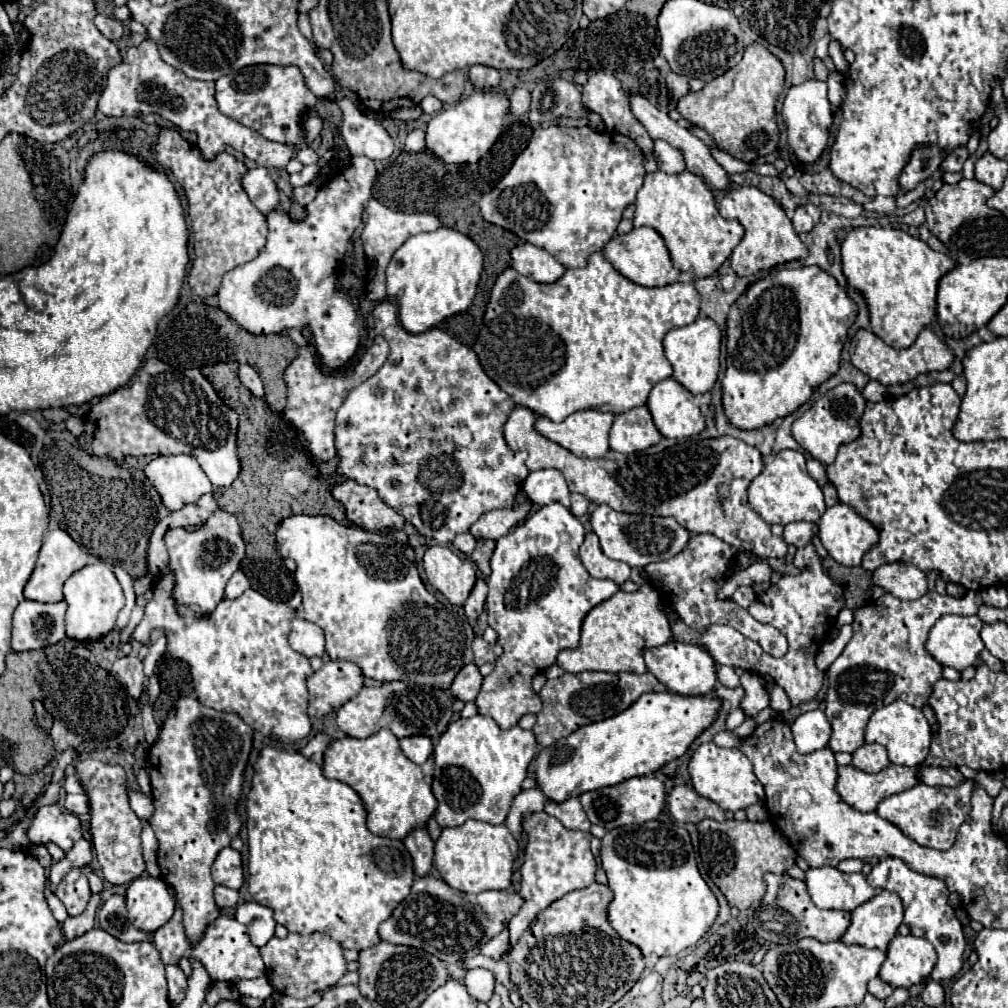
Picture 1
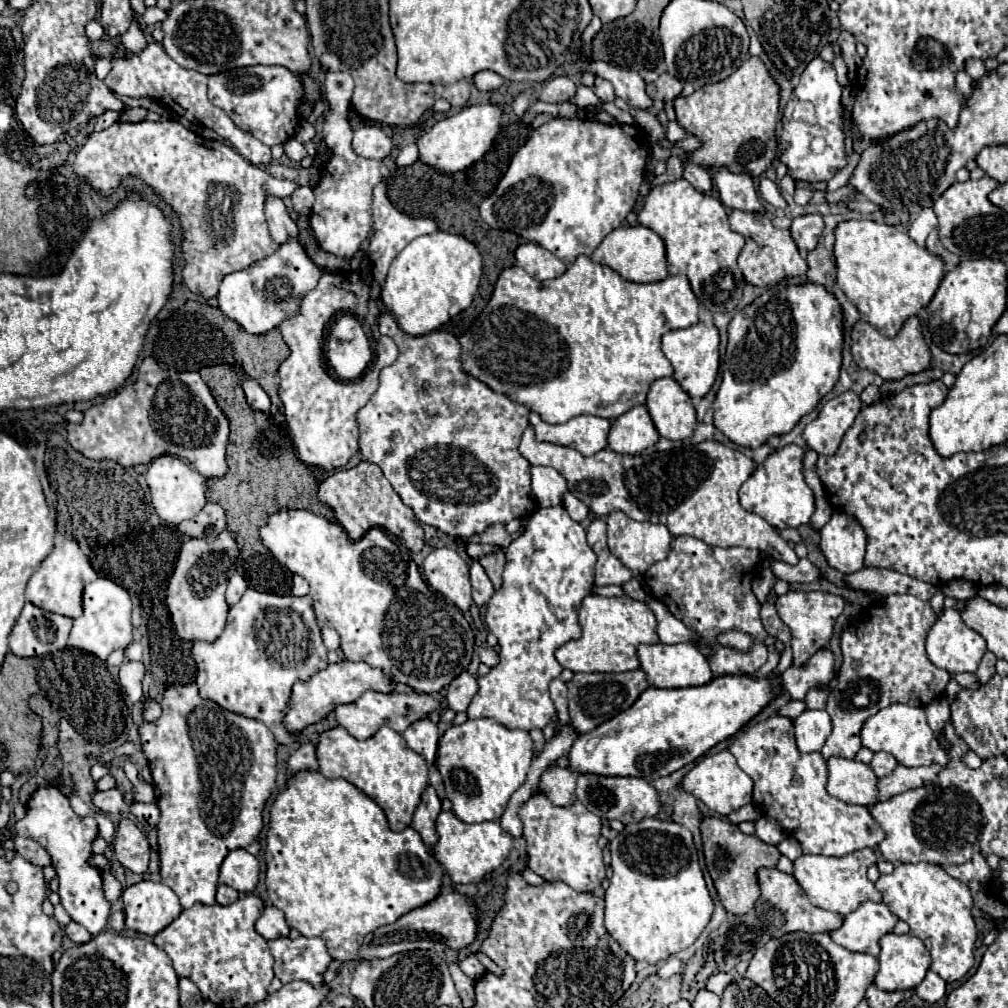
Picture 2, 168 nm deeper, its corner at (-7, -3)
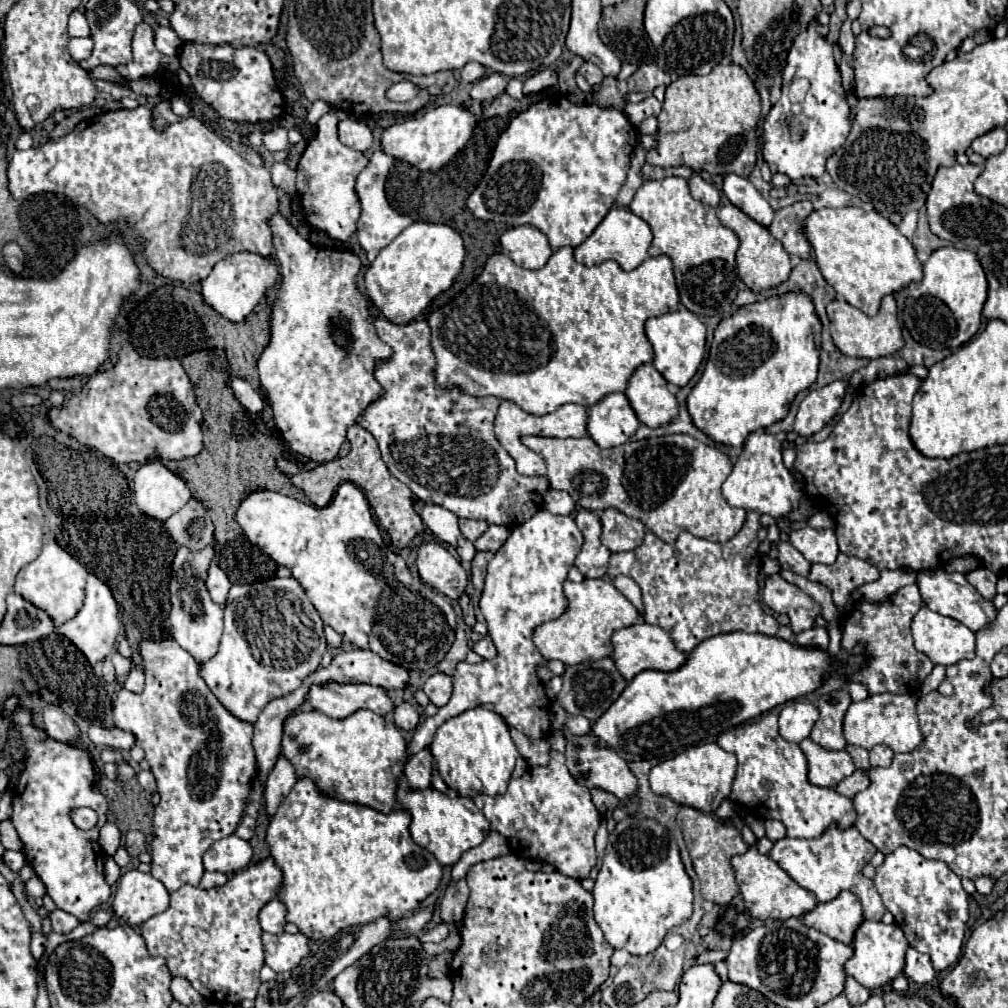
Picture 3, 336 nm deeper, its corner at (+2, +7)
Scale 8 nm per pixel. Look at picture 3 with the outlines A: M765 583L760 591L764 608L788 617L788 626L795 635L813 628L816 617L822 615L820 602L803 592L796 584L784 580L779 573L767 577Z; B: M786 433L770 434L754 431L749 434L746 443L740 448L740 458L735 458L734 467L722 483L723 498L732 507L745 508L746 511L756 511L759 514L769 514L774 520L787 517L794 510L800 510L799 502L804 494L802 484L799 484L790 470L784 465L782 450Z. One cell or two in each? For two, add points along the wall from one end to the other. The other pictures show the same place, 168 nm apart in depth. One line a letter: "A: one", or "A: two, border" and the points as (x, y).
A: one
B: one

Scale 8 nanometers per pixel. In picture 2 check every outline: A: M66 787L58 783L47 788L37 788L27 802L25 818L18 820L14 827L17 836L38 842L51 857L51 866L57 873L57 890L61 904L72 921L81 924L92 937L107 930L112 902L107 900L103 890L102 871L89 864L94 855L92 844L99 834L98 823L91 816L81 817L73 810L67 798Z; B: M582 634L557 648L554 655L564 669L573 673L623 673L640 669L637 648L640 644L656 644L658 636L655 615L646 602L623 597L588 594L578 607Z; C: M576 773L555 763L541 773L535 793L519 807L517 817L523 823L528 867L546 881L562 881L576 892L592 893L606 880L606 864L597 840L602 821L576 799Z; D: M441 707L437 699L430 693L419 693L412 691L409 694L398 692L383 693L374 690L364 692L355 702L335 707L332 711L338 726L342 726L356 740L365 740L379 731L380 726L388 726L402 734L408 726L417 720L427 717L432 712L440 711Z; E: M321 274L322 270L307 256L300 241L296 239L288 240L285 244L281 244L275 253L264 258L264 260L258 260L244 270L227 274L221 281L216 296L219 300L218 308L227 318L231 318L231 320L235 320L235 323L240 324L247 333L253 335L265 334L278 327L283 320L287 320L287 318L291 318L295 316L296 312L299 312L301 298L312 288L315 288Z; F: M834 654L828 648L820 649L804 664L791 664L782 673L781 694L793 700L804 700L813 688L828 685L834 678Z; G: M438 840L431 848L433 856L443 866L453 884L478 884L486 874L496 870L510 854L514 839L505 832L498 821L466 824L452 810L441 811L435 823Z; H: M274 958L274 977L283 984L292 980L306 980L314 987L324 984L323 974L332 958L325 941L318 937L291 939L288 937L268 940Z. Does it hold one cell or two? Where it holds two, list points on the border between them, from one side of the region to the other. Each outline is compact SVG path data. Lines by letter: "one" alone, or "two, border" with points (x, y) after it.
A: one
B: one
C: two, border (537, 790), (542, 791), (556, 805), (567, 805), (577, 800)
D: one
E: one
F: one
G: one
H: one

